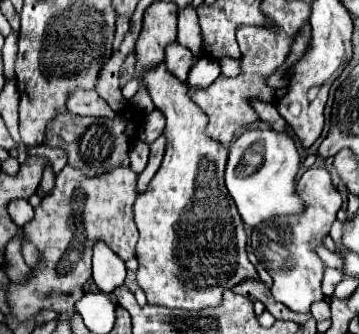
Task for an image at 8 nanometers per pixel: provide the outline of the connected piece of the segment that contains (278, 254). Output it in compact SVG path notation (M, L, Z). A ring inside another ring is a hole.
M316 167L308 169L300 177L296 191L306 203L304 213L300 217L282 217L264 223L262 227L256 227L252 231L252 249L272 275L274 281L270 289L272 297L284 303L294 313L308 313L314 301L324 299L320 291L324 263L318 259L314 249L322 241L322 237L328 235L330 225L336 219L336 211L342 207L342 197L334 189L330 173L326 169L316 169Z

